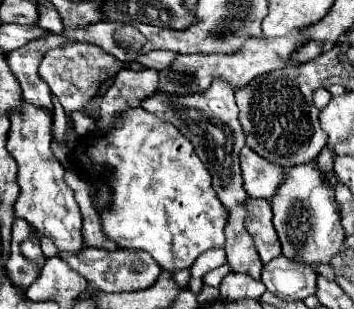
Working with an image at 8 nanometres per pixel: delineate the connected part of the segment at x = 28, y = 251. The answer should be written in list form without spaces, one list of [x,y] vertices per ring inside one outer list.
[[[29,236],[27,240],[23,240],[21,244],[21,254],[27,258],[27,260],[31,260],[31,262],[35,262],[39,268],[43,268],[43,264],[45,264],[45,254],[41,252],[41,242],[39,242],[39,238],[37,236]]]

